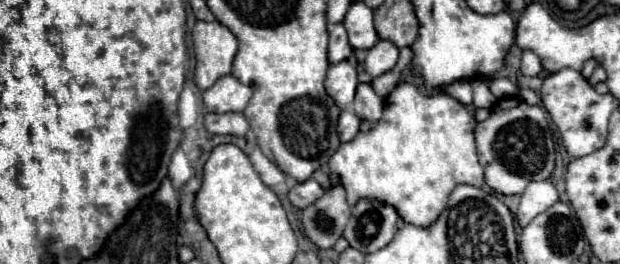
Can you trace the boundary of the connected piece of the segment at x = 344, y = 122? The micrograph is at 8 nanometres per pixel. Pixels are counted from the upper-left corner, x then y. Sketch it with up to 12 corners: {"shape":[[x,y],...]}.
{"shape":[[351,110],[339,116],[341,142],[353,140],[361,120]]}

